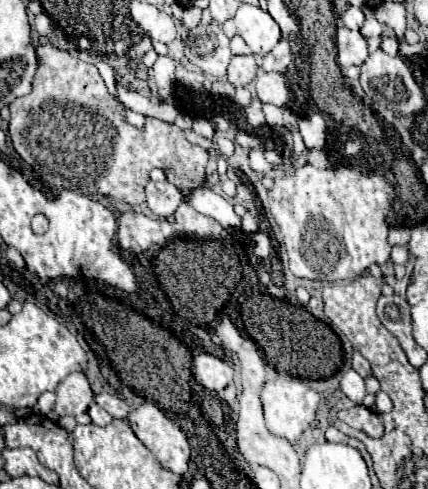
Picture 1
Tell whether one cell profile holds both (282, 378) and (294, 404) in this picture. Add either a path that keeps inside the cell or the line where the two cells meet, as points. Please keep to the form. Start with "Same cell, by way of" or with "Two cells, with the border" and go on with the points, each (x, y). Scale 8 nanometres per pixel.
Same cell, by way of (289, 391)

